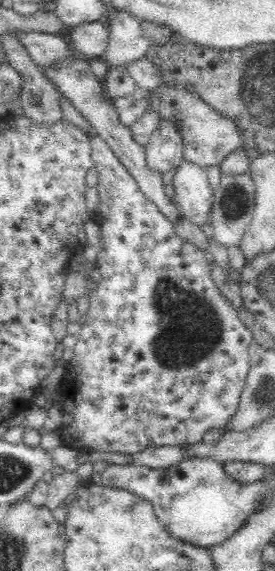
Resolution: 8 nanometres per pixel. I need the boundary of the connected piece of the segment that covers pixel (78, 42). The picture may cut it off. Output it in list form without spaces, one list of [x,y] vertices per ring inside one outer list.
[[[103,20],[80,24],[68,29],[66,38],[77,57],[102,58],[110,40]]]

